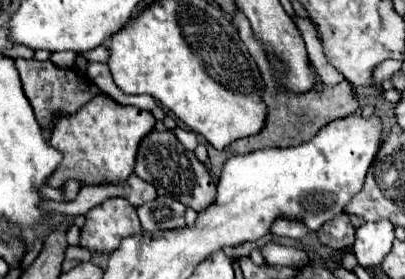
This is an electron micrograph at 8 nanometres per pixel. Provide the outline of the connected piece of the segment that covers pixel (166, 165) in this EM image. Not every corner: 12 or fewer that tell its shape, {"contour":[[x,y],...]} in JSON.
{"contour":[[170,130],[138,146],[134,174],[160,196],[208,208],[216,184]]}

